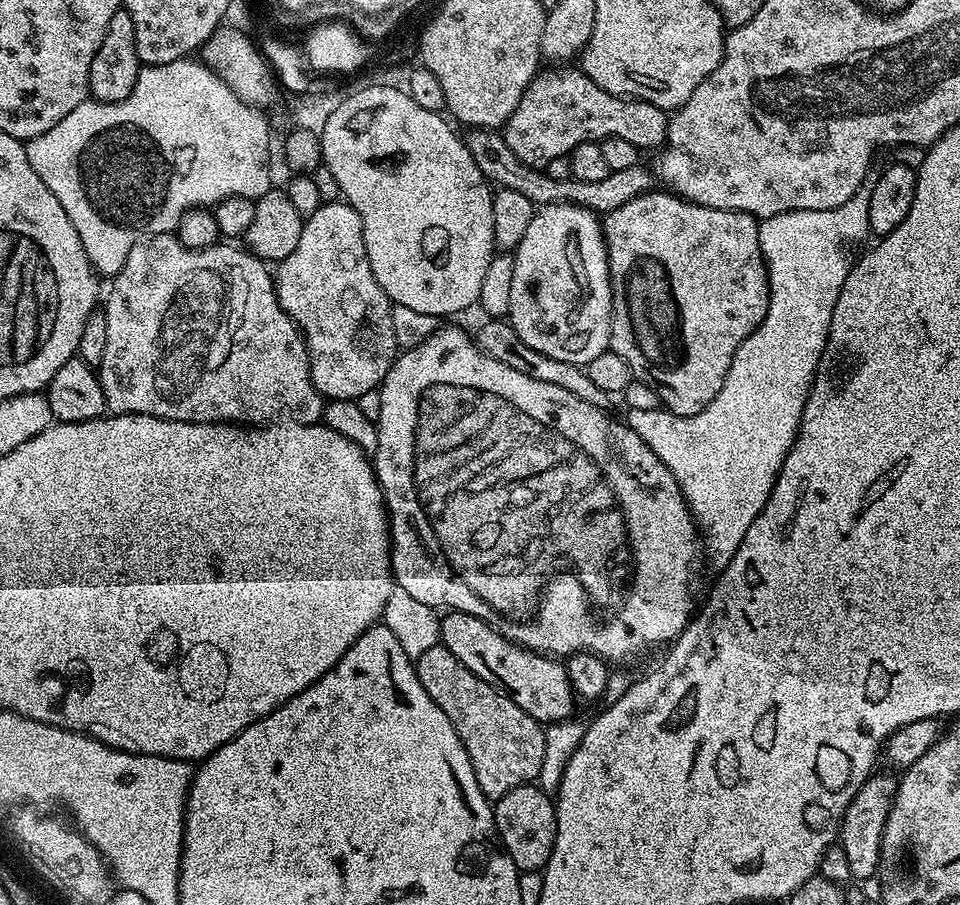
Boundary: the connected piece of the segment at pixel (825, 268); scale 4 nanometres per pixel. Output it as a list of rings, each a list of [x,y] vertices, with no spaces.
[[[855,192],[842,206],[830,210],[794,210],[759,221],[760,249],[768,266],[768,313],[766,318],[738,346],[734,362],[726,374],[722,390],[696,416],[676,416],[663,407],[654,410],[627,409],[626,423],[658,454],[658,458],[674,474],[696,527],[702,533],[706,552],[712,555],[717,569],[723,570],[734,558],[750,522],[766,506],[774,482],[786,462],[790,446],[802,422],[808,391],[816,377],[816,367],[828,341],[830,322],[838,294],[848,277],[850,259],[847,248],[869,235],[868,192]]]

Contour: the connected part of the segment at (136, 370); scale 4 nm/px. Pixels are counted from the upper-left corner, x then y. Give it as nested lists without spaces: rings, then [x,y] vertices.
[[[175,235],[149,236],[140,240],[126,254],[126,262],[116,276],[111,277],[112,289],[107,289],[108,305],[102,308],[106,318],[106,354],[98,369],[100,385],[104,391],[107,411],[112,414],[142,414],[163,420],[181,420],[195,424],[239,424],[241,426],[267,426],[270,424],[315,424],[324,412],[325,397],[314,386],[308,365],[308,347],[296,323],[282,310],[276,297],[273,273],[265,261],[259,260],[243,247],[231,248],[231,243],[217,242],[213,248],[190,250],[183,248]]]

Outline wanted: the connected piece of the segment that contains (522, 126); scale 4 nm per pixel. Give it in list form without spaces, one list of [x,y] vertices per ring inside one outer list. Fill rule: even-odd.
[[[564,66],[561,72],[537,71],[536,77],[526,86],[514,114],[510,114],[508,123],[502,129],[506,146],[518,157],[521,163],[530,168],[547,169],[550,162],[559,156],[567,156],[580,144],[590,144],[610,138],[623,138],[626,142],[634,142],[634,146],[641,150],[653,148],[659,150],[664,147],[668,138],[669,113],[665,109],[654,106],[645,100],[630,100],[622,96],[615,96],[602,86],[595,84],[583,70],[575,70]]]

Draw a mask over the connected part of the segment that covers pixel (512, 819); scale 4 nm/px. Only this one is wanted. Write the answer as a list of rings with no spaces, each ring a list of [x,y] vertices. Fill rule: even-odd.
[[[535,783],[523,784],[495,801],[496,835],[521,873],[540,872],[548,864],[556,841],[556,805]]]

